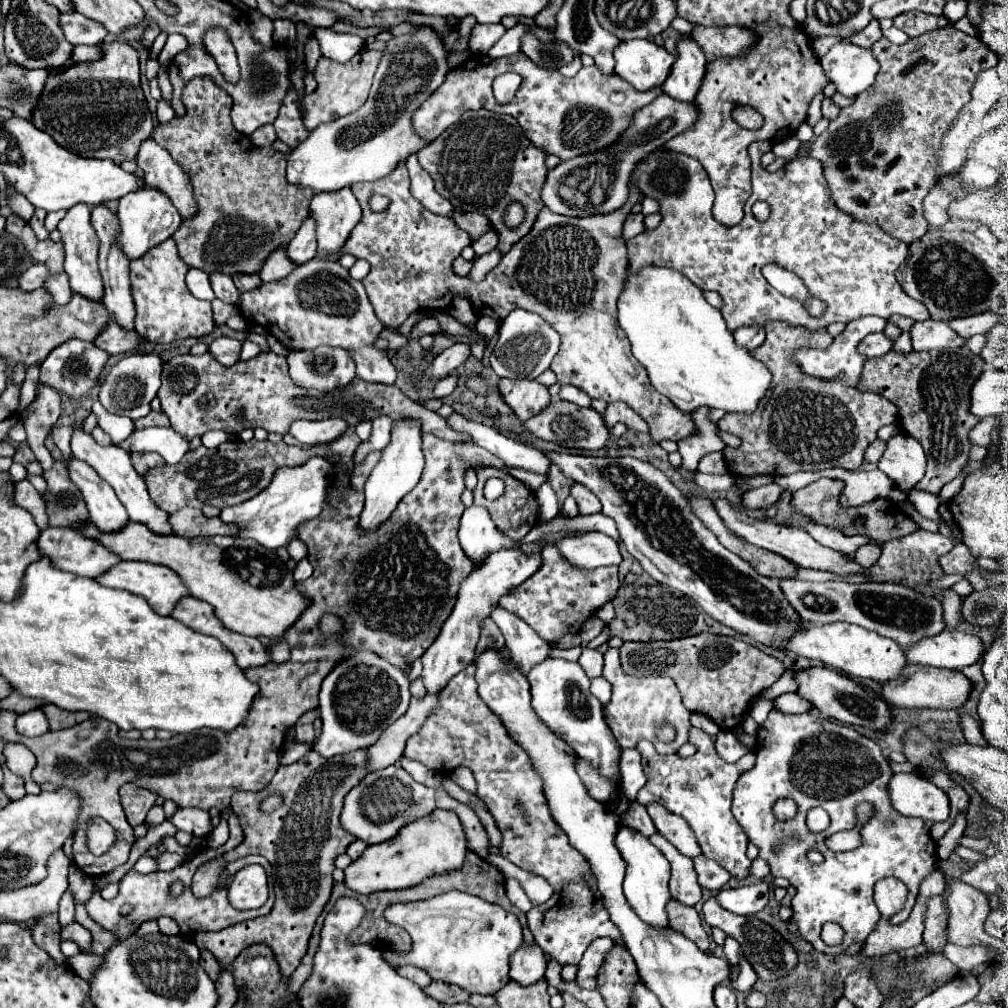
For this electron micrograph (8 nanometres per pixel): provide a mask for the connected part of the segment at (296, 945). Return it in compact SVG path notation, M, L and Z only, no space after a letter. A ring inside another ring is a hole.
M309 751L299 761L287 767L279 767L275 777L263 791L259 793L237 791L231 797L231 811L239 817L245 837L241 845L225 853L223 859L215 859L203 865L203 869L195 873L193 895L205 897L213 893L221 867L227 861L233 861L233 857L245 857L257 853L263 855L273 867L277 899L269 915L249 919L221 931L197 933L193 937L197 947L201 949L205 947L207 951L211 951L219 963L231 965L233 959L239 955L239 951L243 951L245 947L253 943L265 943L273 949L281 975L285 979L291 977L291 973L297 969L307 951L307 941L313 933L315 921L323 913L331 897L333 891L331 873L335 869L335 859L337 855L345 853L345 849L355 841L355 837L341 827L339 815L343 809L345 795L367 775L365 753L367 751L353 751L337 759L333 757L323 761L321 755ZM273 793L279 793L283 797L283 803L273 813L263 813L259 809L261 801Z

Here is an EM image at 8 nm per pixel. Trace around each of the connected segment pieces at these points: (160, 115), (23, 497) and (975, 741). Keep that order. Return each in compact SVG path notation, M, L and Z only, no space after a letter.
M161 99L161 101L157 103L157 119L159 119L161 123L169 123L173 117L175 117L175 111L173 111L171 103L167 103L165 99Z
M27 479L15 483L15 501L17 501L17 505L21 505L23 509L27 509L33 515L33 519L35 519L39 529L47 529L49 527L45 503L43 503L41 495L33 489L33 485Z
M961 715L961 727L963 727L963 735L971 745L985 745L987 741L983 739L981 731L979 731L979 721L969 717L969 715Z

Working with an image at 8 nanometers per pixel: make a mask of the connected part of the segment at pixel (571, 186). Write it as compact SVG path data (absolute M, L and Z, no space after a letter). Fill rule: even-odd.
M665 93L657 95L655 101L651 101L643 109L637 109L637 113L633 115L633 123L627 127L627 133L623 133L617 143L597 153L587 153L587 155L581 155L569 161L561 161L555 169L551 169L543 185L543 191L541 191L543 203L553 213L569 215L569 217L611 213L623 207L629 195L627 185L629 185L629 177L635 165L645 155L655 151L663 143L667 143L671 137L693 127L695 119L697 119L697 109L693 103L675 101Z

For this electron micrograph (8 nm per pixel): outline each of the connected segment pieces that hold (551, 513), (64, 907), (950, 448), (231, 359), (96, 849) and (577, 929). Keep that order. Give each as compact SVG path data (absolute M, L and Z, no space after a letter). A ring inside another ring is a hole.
M543 483L535 491L535 497L537 497L537 503L539 503L539 523L553 521L555 517L559 517L559 503L557 503L555 491L551 489L549 483Z
M67 889L59 901L59 921L61 925L73 923L73 913L75 913L75 899L73 893Z
M967 347L949 351L891 351L883 357L867 359L859 391L877 391L899 409L899 427L903 433L917 439L927 453L925 477L915 485L917 491L939 493L945 483L955 479L967 465L971 449L969 431L979 423L979 417L969 413L969 391L983 373L985 361Z
M219 337L219 339L211 341L209 353L213 353L215 359L217 359L221 365L229 367L229 365L235 365L235 363L239 361L241 345L243 345L243 341L229 339L229 337Z
M91 817L87 821L87 847L96 856L103 855L115 841L113 827L101 817Z
M473 663L449 681L437 707L429 713L419 733L409 739L403 755L441 775L449 775L457 767L469 767L473 771L477 797L485 801L503 833L501 855L517 867L545 877L555 889L555 895L547 903L533 907L527 913L535 943L541 945L545 953L561 965L577 965L589 943L597 937L611 937L617 945L623 945L617 927L611 923L609 913L601 905L597 881L587 871L585 857L569 845L567 835L549 813L541 777L535 773L525 751L511 741L501 719L481 701ZM597 899L599 907L595 907Z

